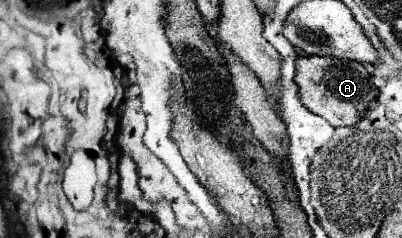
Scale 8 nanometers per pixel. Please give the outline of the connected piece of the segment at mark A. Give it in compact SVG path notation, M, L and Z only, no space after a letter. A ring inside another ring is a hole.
M300 55L296 61L296 83L304 105L330 121L334 127L352 127L360 121L360 115L368 111L368 105L376 101L376 85L370 81L370 73L362 63L342 61L334 57Z

